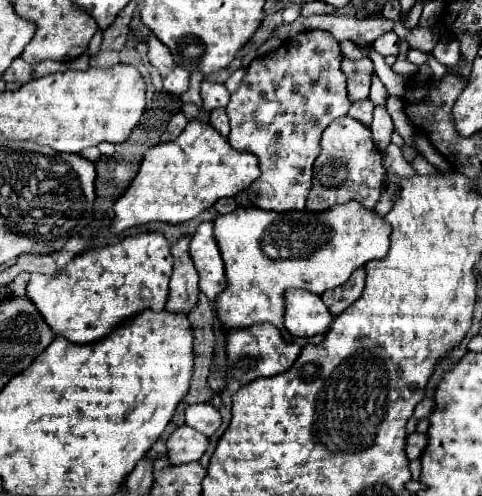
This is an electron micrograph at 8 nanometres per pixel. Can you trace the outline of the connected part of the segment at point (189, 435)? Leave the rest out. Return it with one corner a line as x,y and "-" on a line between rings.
180,426
170,434
166,446
170,464
190,464
202,458
208,448
208,438
188,426

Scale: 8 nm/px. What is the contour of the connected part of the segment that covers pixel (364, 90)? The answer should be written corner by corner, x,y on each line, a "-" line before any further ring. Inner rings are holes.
370,58
362,60
342,60
344,74
348,78
348,100
358,102
366,100
370,96
370,74
374,70
374,64

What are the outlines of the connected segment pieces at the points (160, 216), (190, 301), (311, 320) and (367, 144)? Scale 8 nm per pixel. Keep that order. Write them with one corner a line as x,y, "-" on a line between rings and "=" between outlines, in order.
198,118
190,120
184,132
166,144
156,144
144,154
140,170
130,188
114,204
112,232
120,234
126,228
152,220
180,224
192,220
218,198
234,196
248,188
260,176
256,156
234,150
220,132
=
182,236
172,246
174,256
174,272
170,278
170,298
166,302
166,308
170,312
182,312
188,314
194,304
198,302
198,272
192,264
192,258
188,254
188,244
192,236
=
306,290
286,292
286,314
284,326
290,334
308,338
314,334
324,334
332,322
332,314
324,306
318,294
=
350,116
338,118
322,132
320,146
322,152
314,162
314,180
306,210
322,212
330,206
344,204
348,200
356,200
366,208
374,208
382,194
386,168
382,166
382,154
372,142
370,128
364,128
364,124

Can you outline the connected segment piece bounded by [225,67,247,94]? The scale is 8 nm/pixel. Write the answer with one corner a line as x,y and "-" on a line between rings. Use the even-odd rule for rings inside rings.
247,67
239,68
225,82
225,86
227,90
230,92
230,94
234,93
239,88
240,83
242,82
242,79
245,76
246,72

